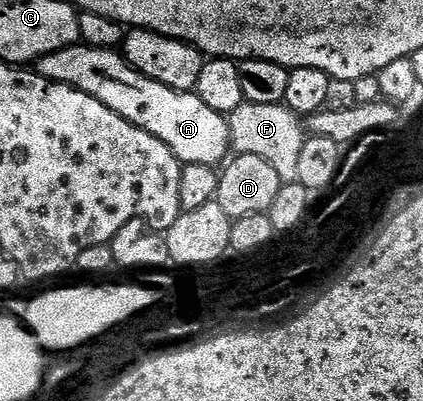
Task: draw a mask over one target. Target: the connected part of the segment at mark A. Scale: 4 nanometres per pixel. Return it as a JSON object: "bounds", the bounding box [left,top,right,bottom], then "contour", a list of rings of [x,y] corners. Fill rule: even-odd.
{"bounds":[37,43,231,167],"contour":[[[76,43],[42,57],[37,63],[37,71],[50,81],[72,85],[74,89],[80,89],[85,95],[105,103],[109,111],[121,115],[129,123],[141,127],[141,131],[147,131],[165,143],[165,147],[169,147],[169,151],[183,165],[219,167],[224,164],[231,149],[224,114],[213,111],[213,107],[205,107],[205,103],[201,103],[193,91],[182,93],[141,75],[125,60],[122,52],[94,49],[92,45]]]}

